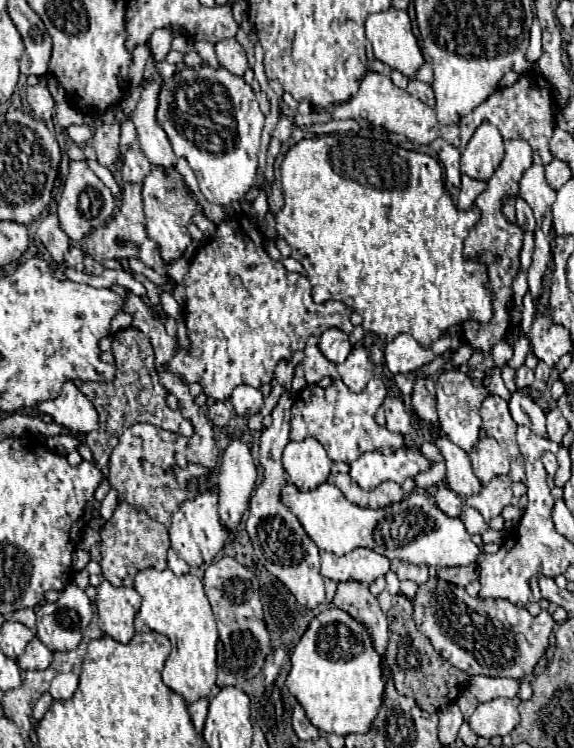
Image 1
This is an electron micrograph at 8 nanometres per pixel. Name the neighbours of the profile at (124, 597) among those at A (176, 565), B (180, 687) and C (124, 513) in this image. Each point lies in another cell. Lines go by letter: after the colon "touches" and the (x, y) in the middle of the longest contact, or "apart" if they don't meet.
A: apart
B: touches (140, 597)
C: touches (117, 585)

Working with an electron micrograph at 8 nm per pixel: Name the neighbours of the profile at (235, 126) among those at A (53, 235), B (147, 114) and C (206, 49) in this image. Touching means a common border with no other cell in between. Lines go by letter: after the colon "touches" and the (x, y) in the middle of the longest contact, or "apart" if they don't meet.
A: apart
B: touches (160, 125)
C: touches (210, 65)

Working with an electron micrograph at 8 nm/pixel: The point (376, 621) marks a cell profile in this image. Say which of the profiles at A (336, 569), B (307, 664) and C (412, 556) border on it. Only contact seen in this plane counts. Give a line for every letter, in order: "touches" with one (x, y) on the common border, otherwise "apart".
A: touches (354, 579)
B: touches (360, 623)
C: apart

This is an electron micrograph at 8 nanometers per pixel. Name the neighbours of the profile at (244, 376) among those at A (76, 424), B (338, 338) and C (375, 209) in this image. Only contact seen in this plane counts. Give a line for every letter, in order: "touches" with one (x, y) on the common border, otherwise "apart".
A: apart
B: touches (334, 327)
C: touches (325, 301)

